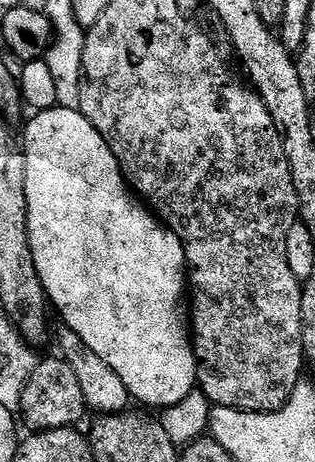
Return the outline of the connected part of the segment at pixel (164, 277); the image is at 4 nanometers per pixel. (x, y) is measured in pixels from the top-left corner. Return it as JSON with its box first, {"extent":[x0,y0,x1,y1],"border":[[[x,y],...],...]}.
{"extent":[22,105,197,408],"border":[[[57,105],[52,110],[41,110],[31,115],[28,127],[22,134],[22,149],[26,164],[26,208],[28,209],[28,231],[30,232],[30,252],[34,252],[34,268],[38,268],[38,276],[42,280],[44,293],[48,301],[60,313],[63,325],[67,329],[78,332],[82,341],[90,352],[102,356],[118,376],[122,376],[122,384],[126,384],[129,395],[148,406],[165,408],[178,404],[187,394],[197,389],[196,380],[196,353],[192,350],[190,326],[186,321],[186,263],[184,260],[184,246],[178,240],[174,231],[163,225],[159,218],[133,191],[124,180],[118,160],[114,152],[106,144],[106,140],[86,120],[86,116],[79,110],[67,110]]]}

